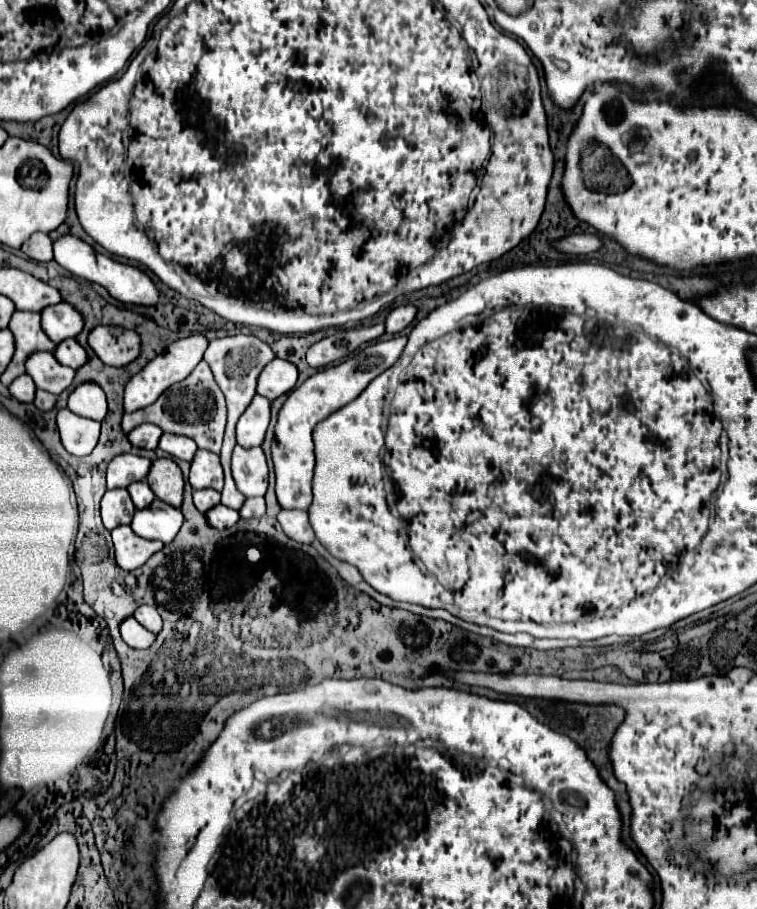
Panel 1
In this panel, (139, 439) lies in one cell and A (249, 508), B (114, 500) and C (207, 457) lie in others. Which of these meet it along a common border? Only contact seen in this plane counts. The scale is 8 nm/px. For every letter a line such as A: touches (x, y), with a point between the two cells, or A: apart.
A: apart
B: apart
C: apart

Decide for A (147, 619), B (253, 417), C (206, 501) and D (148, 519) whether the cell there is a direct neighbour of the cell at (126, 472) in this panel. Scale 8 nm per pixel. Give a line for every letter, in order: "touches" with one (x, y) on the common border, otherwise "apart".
A: apart
B: apart
C: apart
D: apart

